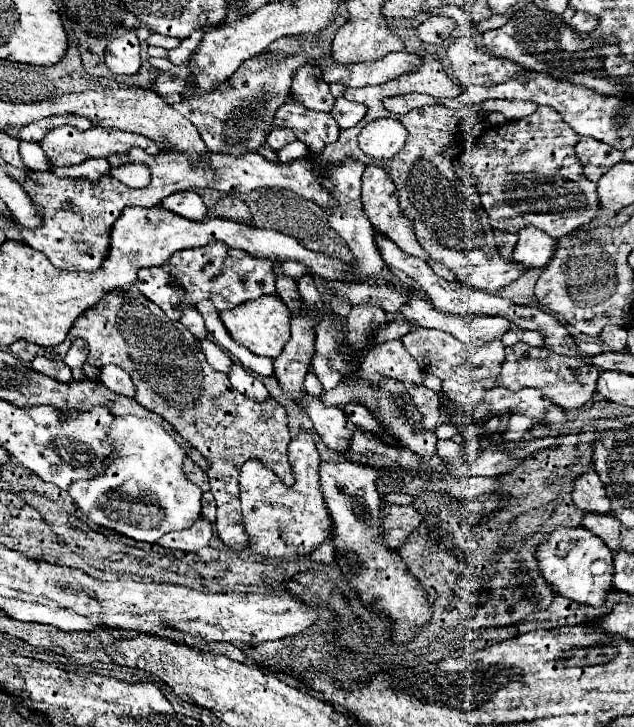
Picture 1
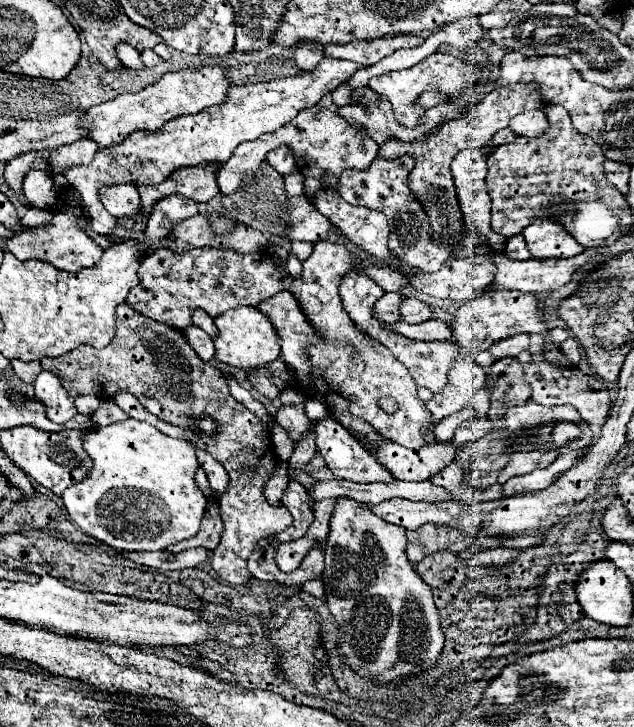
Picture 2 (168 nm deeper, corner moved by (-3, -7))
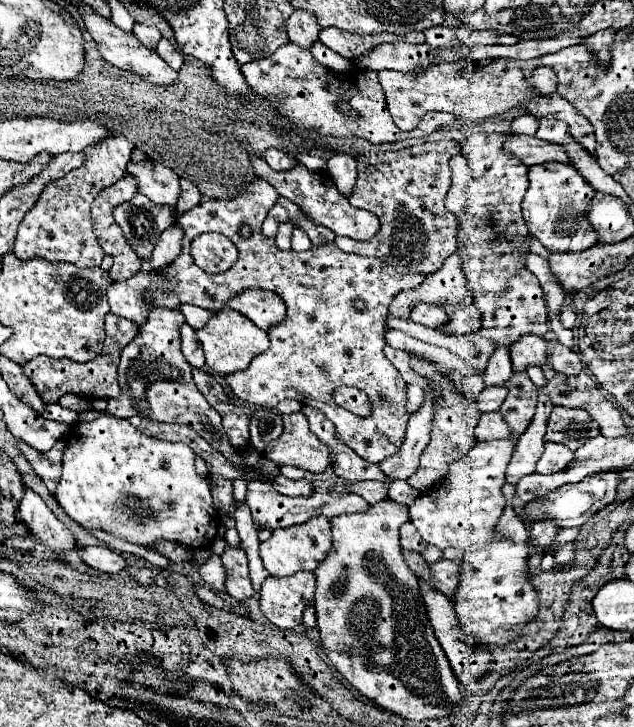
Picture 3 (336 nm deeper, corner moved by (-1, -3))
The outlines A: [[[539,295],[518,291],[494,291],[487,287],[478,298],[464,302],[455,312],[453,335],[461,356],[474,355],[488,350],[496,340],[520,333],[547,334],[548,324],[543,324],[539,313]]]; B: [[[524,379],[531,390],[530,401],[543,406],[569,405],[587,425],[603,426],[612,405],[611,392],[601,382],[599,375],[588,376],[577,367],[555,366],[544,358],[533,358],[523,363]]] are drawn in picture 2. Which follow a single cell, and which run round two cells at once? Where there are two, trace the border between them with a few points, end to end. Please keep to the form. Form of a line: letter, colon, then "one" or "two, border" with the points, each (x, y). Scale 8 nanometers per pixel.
A: one
B: one

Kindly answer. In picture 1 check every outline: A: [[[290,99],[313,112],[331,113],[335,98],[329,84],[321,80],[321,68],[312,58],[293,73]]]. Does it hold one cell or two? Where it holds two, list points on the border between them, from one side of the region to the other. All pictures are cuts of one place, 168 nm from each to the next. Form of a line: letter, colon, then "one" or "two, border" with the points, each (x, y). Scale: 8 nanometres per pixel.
A: one

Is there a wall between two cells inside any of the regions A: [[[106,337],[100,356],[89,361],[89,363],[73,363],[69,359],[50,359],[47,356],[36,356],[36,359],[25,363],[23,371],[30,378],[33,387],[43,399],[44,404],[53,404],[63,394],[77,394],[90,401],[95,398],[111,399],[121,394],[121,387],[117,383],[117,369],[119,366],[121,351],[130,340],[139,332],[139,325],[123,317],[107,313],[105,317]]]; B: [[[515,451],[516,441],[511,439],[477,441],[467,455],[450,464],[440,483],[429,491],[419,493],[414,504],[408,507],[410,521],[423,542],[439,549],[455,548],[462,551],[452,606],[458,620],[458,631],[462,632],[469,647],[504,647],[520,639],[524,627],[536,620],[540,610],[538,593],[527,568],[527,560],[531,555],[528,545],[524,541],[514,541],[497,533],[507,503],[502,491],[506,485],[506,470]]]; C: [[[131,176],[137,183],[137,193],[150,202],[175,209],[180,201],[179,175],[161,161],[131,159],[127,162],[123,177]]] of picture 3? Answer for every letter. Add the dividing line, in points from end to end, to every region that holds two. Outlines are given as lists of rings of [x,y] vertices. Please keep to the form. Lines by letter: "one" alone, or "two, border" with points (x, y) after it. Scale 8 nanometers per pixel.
A: one
B: one
C: one

